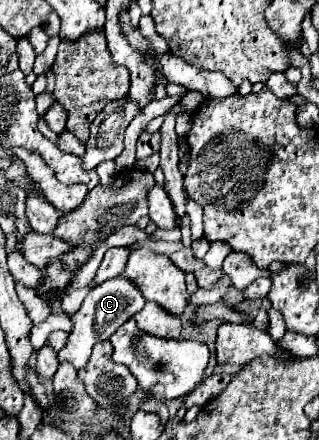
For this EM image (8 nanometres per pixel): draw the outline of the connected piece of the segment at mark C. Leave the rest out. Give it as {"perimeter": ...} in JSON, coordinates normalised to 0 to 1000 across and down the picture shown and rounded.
{"perimeter":[[[367,627],[348,636],[329,636],[323,645],[304,645],[266,677],[266,686],[254,691],[254,700],[223,718],[229,745],[210,764],[204,786],[179,800],[185,823],[216,823],[229,827],[241,841],[260,836],[260,827],[273,827],[279,809],[285,809],[285,791],[298,777],[310,773],[335,773],[386,732],[398,732],[423,709],[436,709],[455,695],[455,682],[442,673],[442,664],[429,659],[429,650],[392,632],[392,627]]]}

